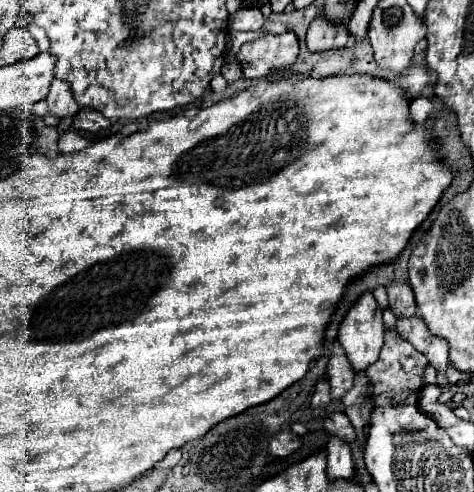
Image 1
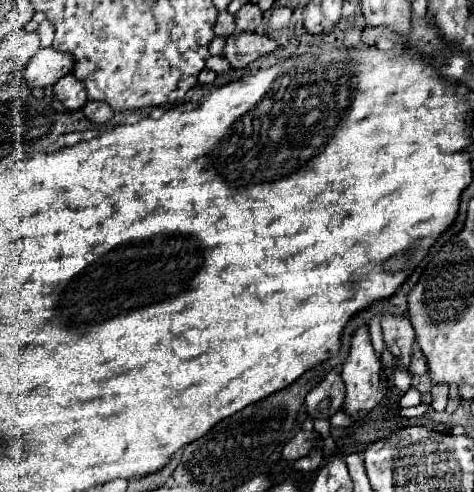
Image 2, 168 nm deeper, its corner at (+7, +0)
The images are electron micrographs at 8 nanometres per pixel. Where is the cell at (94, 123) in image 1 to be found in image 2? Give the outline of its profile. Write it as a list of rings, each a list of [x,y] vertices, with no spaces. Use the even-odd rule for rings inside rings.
[[[89,101],[83,107],[83,113],[93,123],[105,123],[105,121],[109,121],[113,117],[113,109],[109,109],[109,105],[105,105],[103,101]]]

